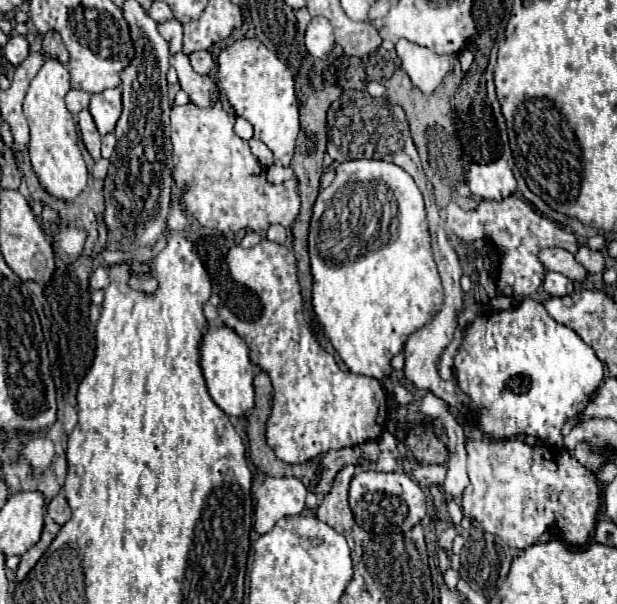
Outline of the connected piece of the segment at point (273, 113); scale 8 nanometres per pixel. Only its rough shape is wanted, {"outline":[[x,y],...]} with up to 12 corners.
{"outline":[[260,39],[220,53],[236,115],[288,167],[300,131],[290,69]]}

